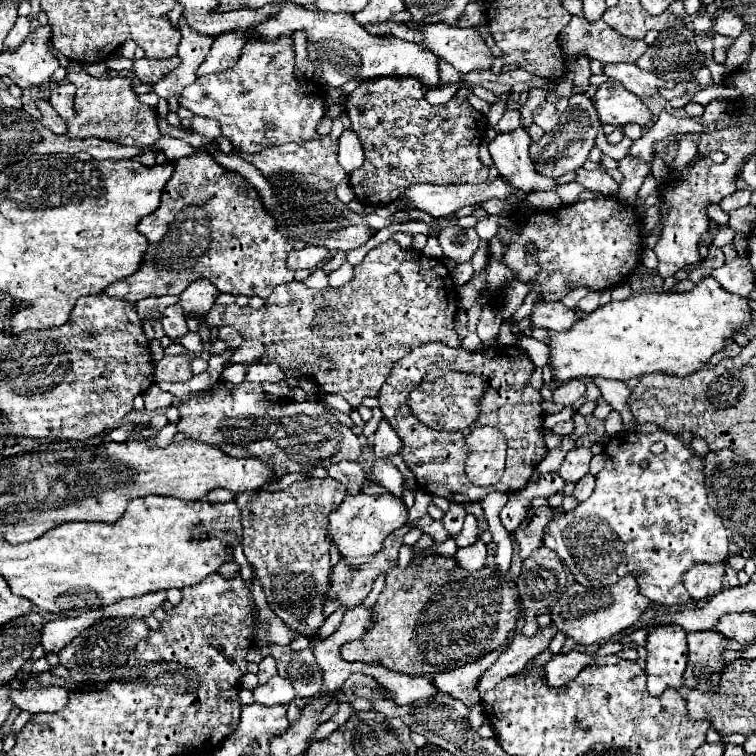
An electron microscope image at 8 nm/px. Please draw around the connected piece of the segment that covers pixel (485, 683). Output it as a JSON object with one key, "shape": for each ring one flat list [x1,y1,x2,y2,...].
{"shape":[[554,624,546,626,546,628,538,628,538,632,528,638,524,636,522,632,514,634,510,644,506,646,506,650,500,654,500,658,496,660,496,664,492,668,488,668,488,672,484,672,484,676,480,678,478,682,478,692,488,692,492,690,500,680,508,678,508,676,516,676,524,670,524,666,534,658,538,656,540,652,544,652,554,634,558,632,558,628]]}

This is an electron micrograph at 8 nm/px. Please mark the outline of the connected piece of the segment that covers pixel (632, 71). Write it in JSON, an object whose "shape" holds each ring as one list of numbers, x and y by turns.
{"shape":[[606,64,604,74,612,80,618,80,624,84,624,88,640,98,650,98,658,94,658,88,674,88,674,82,660,80,652,72,646,72,638,68,636,64]]}

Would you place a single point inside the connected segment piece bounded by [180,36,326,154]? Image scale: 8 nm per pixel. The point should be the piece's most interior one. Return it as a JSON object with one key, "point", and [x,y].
{"point":[259,102]}

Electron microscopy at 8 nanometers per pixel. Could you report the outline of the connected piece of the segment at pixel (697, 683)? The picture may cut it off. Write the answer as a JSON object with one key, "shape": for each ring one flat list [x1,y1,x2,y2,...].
{"shape":[[692,632,688,634,688,670,684,672,684,686,690,690,710,692,718,688,718,682,710,682,724,666,724,650,746,650,736,640,724,640,718,632]]}

